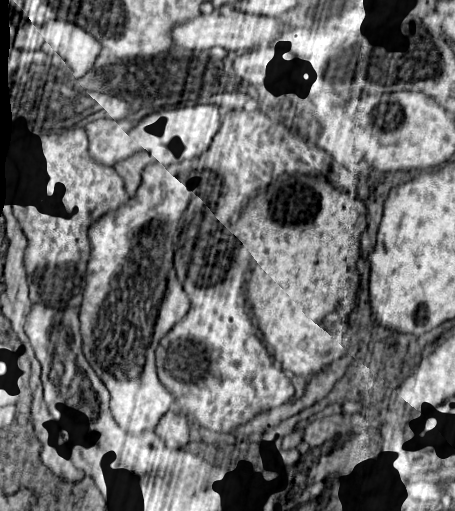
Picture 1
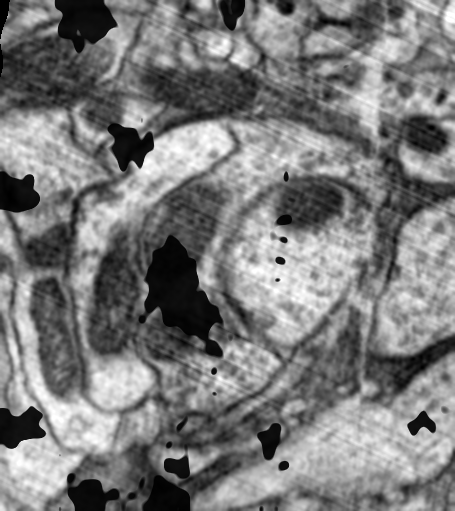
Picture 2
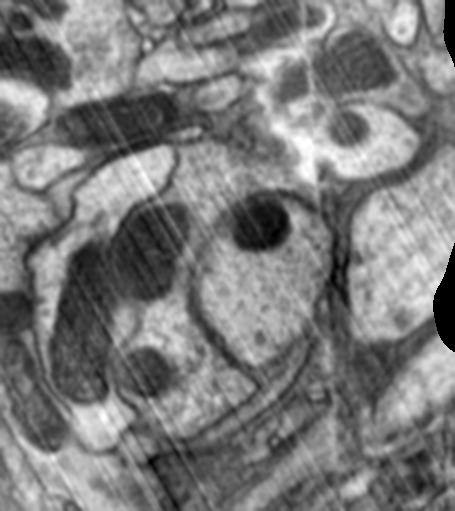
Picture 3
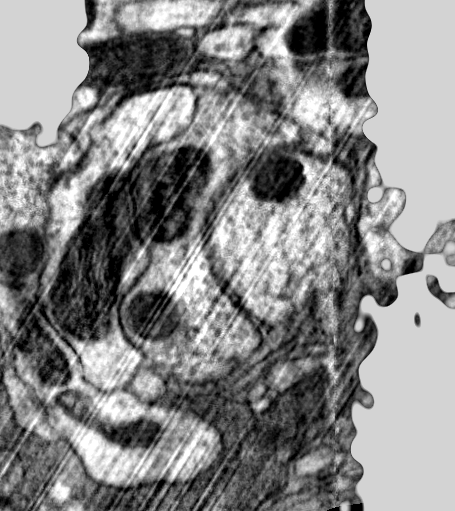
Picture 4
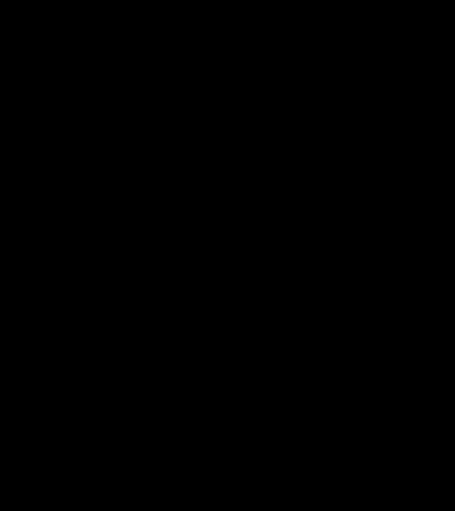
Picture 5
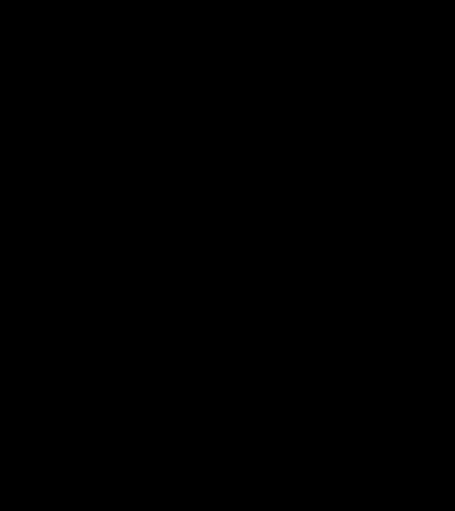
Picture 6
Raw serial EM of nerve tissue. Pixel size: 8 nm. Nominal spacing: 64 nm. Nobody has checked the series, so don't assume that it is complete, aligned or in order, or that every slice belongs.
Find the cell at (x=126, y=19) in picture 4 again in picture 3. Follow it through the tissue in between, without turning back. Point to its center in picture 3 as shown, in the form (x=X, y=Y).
(x=180, y=64)

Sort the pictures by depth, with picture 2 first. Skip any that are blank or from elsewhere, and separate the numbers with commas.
2, 3, 1, 4

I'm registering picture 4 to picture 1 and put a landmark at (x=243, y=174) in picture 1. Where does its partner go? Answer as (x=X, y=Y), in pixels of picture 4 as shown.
(x=222, y=151)

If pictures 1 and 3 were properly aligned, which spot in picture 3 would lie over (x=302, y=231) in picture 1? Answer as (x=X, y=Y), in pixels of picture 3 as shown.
(x=275, y=254)

